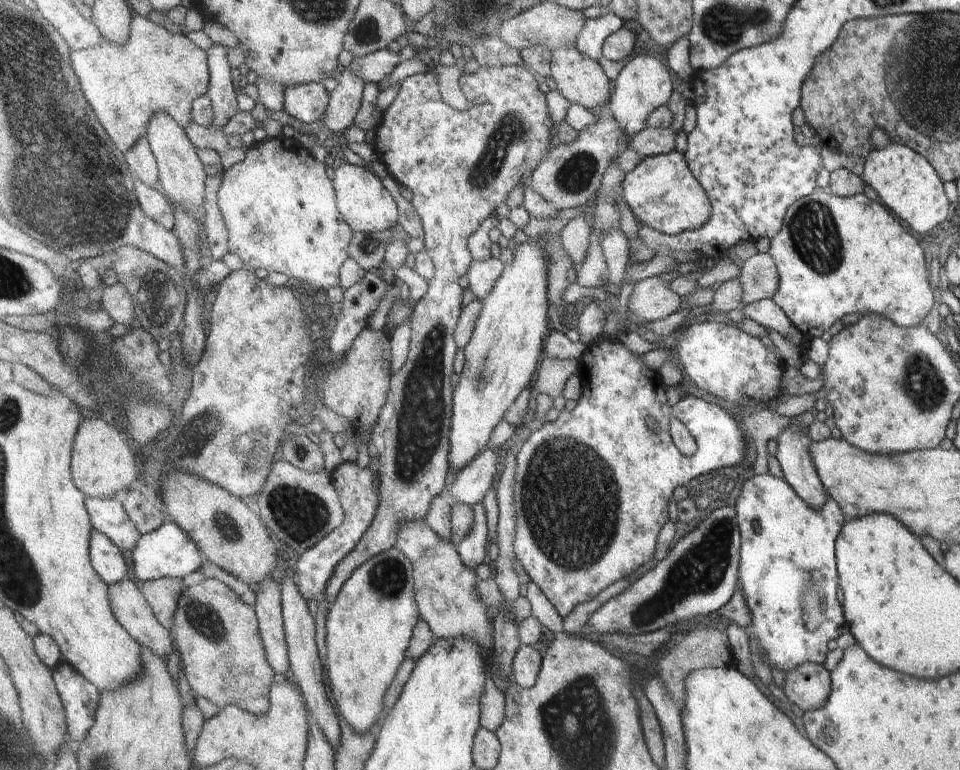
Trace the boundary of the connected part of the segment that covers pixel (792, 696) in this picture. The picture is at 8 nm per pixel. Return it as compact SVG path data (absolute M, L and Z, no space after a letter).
M804 662L784 672L783 694L803 711L821 708L830 692L830 674L823 665Z

